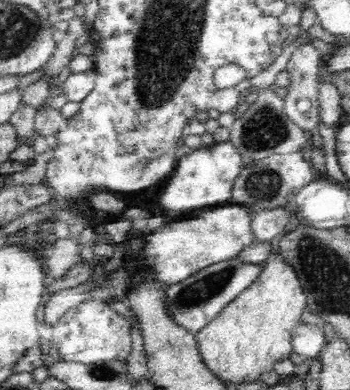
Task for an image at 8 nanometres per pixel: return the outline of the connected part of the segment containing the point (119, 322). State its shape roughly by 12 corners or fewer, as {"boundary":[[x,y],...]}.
{"boundary":[[85,300],[46,332],[61,361],[126,362],[131,321]]}

